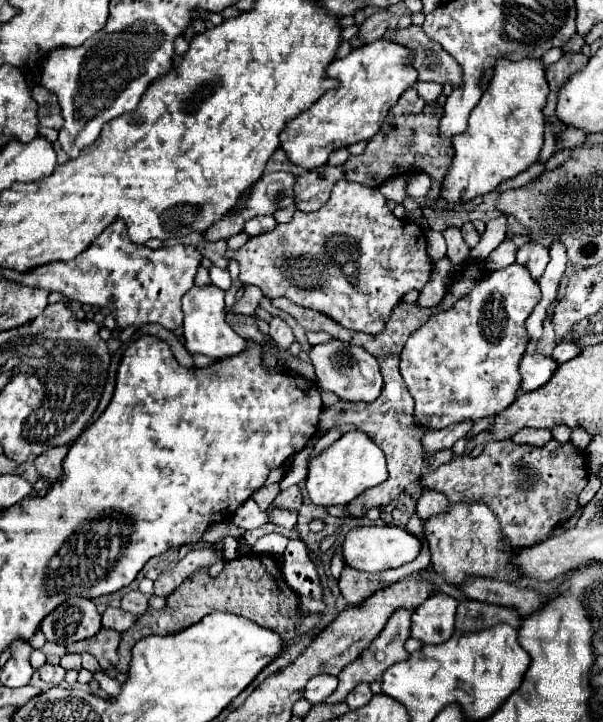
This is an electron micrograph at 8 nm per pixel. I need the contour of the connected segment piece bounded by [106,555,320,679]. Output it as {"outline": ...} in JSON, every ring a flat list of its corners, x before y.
{"outline":[[252,555,252,557,238,557,234,561,228,561,218,577,210,577,208,569,198,569,192,573,184,583,168,595,168,605,160,611,148,609,144,615,138,615,138,621,134,627,130,627,126,633,122,633,122,641,118,647,120,661,114,669,106,671,108,677,116,677,118,673,128,671,130,667,130,649,148,635,172,635,182,629,188,629,190,625,198,623,202,617,206,617,212,611,226,611,236,613,242,617,252,619,256,625,276,631,284,641,292,641,304,633,308,633,320,619,318,613,314,615,300,615,298,609,298,595,284,583,280,565,270,555]]}

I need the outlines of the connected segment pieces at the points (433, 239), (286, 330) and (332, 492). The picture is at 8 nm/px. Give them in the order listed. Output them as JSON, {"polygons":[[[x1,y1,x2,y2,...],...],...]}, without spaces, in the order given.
{"polygons":[[[428,229,426,235,428,235,428,255,430,255,434,261,444,259,444,255,446,255,446,241,444,241,442,233]],[[274,317,272,321,270,321,270,337,272,337,272,341,276,343,276,347,278,349,288,349,292,343,294,343,294,335,292,335,292,329,282,321,282,319,278,319,278,317]],[[350,429,328,449,324,449,322,453,310,459,306,491,310,495,310,501,316,505,322,505,322,507,348,505,360,493,364,493,370,487,376,487,386,477,388,477,388,471,386,471,386,459,382,449,372,441,368,433,360,429]]]}

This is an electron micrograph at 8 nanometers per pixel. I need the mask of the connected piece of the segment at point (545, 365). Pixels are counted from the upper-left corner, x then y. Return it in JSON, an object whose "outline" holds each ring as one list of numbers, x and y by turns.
{"outline":[[526,353,522,363,520,363,520,373,522,373,522,385,520,391,532,391,538,389,540,385,546,385,554,371,558,369,558,363,552,357,538,355,538,353]]}

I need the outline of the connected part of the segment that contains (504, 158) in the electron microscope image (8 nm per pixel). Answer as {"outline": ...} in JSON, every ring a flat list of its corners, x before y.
{"outline":[[540,59,496,63,496,73,484,91,480,103,472,109,464,133,452,137,454,157,442,181,442,199,452,209,456,203,468,203,476,197,492,193,500,183,526,171,540,159,544,131,544,103,548,83]]}

